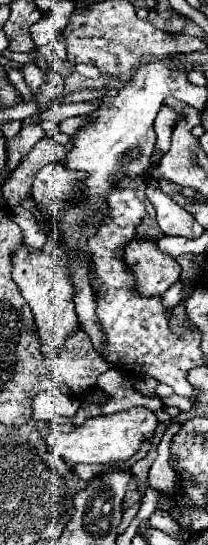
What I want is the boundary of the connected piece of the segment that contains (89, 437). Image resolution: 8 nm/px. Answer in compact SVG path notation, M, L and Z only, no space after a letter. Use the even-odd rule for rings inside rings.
M135 407L129 411L103 415L95 419L87 419L81 427L75 427L71 433L51 433L47 437L53 453L63 457L69 465L75 463L115 463L127 461L133 453L139 451L143 441L151 441L157 429L157 417L153 411L145 407Z

